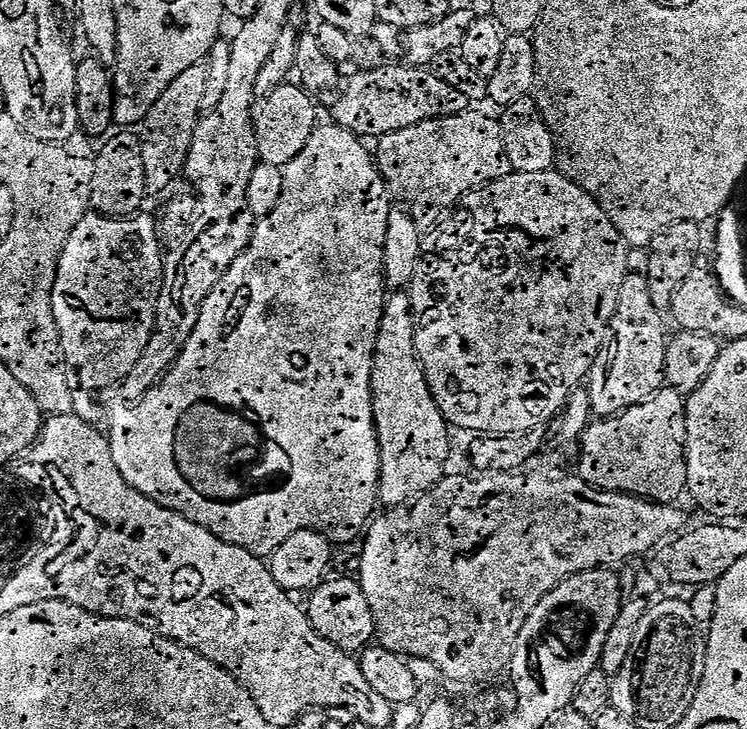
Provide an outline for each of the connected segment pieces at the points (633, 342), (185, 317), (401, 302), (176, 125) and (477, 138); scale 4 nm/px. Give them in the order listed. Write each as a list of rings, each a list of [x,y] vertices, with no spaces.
[[[631,249],[628,253],[628,273],[618,294],[610,335],[592,364],[586,381],[593,417],[619,416],[630,406],[646,402],[665,387],[664,371],[670,332],[664,329],[665,317],[650,299],[649,270],[648,249]]]
[[[181,251],[176,256],[176,264],[169,263],[164,269],[164,284],[160,287],[160,297],[156,303],[156,329],[152,331],[146,350],[142,350],[142,358],[138,358],[134,370],[122,381],[125,401],[139,402],[140,399],[160,383],[160,379],[171,370],[178,354],[186,346],[190,334],[194,334],[194,326],[198,322],[198,314],[202,310],[202,302],[176,302],[170,300],[172,290],[178,290],[178,282],[184,282],[188,274],[188,256]]]
[[[404,290],[393,291],[384,302],[384,313],[382,314],[382,322],[378,326],[378,338],[376,339],[376,349],[374,350],[374,358],[372,359],[372,409],[374,410],[374,422],[376,423],[376,437],[378,438],[378,446],[380,447],[379,503],[381,505],[388,504],[384,506],[395,510],[401,506],[411,504],[412,501],[417,500],[419,496],[424,496],[431,488],[436,486],[439,480],[444,479],[446,473],[449,471],[448,455],[452,452],[452,440],[448,437],[450,425],[448,421],[445,420],[442,410],[438,406],[438,402],[430,390],[430,386],[426,382],[424,367],[418,358],[418,350],[416,349],[416,319],[412,313],[412,297]]]
[[[201,62],[182,70],[170,86],[154,102],[150,114],[146,114],[143,124],[139,125],[138,135],[142,142],[142,170],[146,170],[146,190],[154,198],[164,192],[176,179],[184,176],[184,167],[190,154],[190,142],[194,142],[194,130],[200,121],[204,99],[208,96],[207,63]]]
[[[475,110],[394,130],[394,134],[379,137],[377,144],[380,145],[374,148],[374,159],[384,183],[405,200],[401,201],[422,230],[435,228],[459,205],[463,196],[506,178],[513,171],[510,158],[506,158],[500,120]]]

